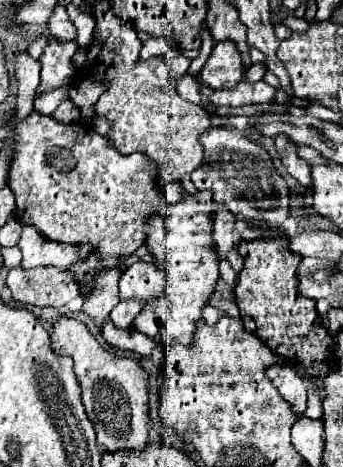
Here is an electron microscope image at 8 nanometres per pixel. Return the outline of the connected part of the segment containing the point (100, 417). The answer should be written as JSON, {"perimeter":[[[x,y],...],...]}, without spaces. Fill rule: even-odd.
{"perimeter":[[[60,315],[50,327],[50,339],[52,347],[74,359],[74,373],[82,389],[84,409],[96,429],[98,445],[106,451],[144,449],[148,443],[148,375],[138,361],[104,349],[88,327],[74,317]]]}

